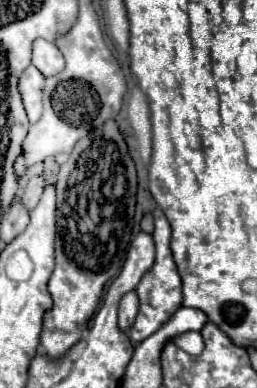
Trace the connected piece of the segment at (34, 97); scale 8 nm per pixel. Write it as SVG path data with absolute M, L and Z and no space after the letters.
M28 66L18 80L18 90L22 94L22 102L30 124L38 122L42 114L42 86L44 86L44 76L36 66Z

